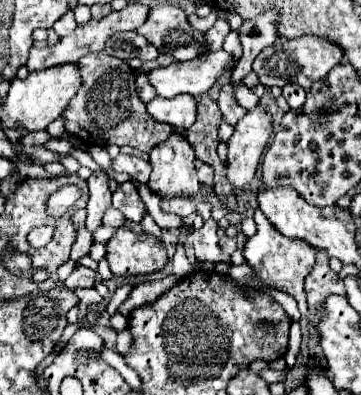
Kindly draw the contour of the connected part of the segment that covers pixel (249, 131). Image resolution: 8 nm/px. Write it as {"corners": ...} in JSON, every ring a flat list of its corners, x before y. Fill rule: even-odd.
{"corners":[[261,106,247,112,243,120,237,122,233,136,229,138,227,152,227,180,235,190,243,190,255,176,263,148,273,132,271,118]]}

